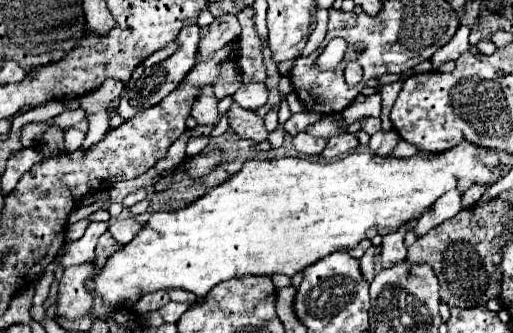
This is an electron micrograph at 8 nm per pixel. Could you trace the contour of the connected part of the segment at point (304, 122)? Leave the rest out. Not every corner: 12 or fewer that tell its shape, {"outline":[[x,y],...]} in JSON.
{"outline":[[311,112],[291,114],[285,130],[295,136],[305,132],[321,114]]}

